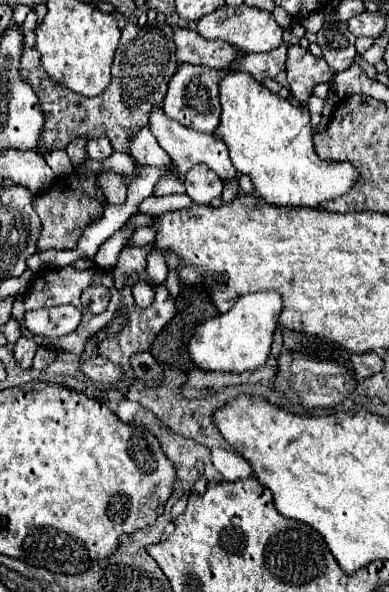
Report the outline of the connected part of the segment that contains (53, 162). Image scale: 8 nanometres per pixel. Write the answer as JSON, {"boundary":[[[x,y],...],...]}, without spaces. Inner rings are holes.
{"boundary":[[[38,149],[38,151],[44,155],[46,163],[52,167],[52,171],[54,171],[58,177],[62,177],[62,175],[72,175],[72,173],[74,173],[72,163],[70,163],[66,151],[42,151],[42,149]]]}

